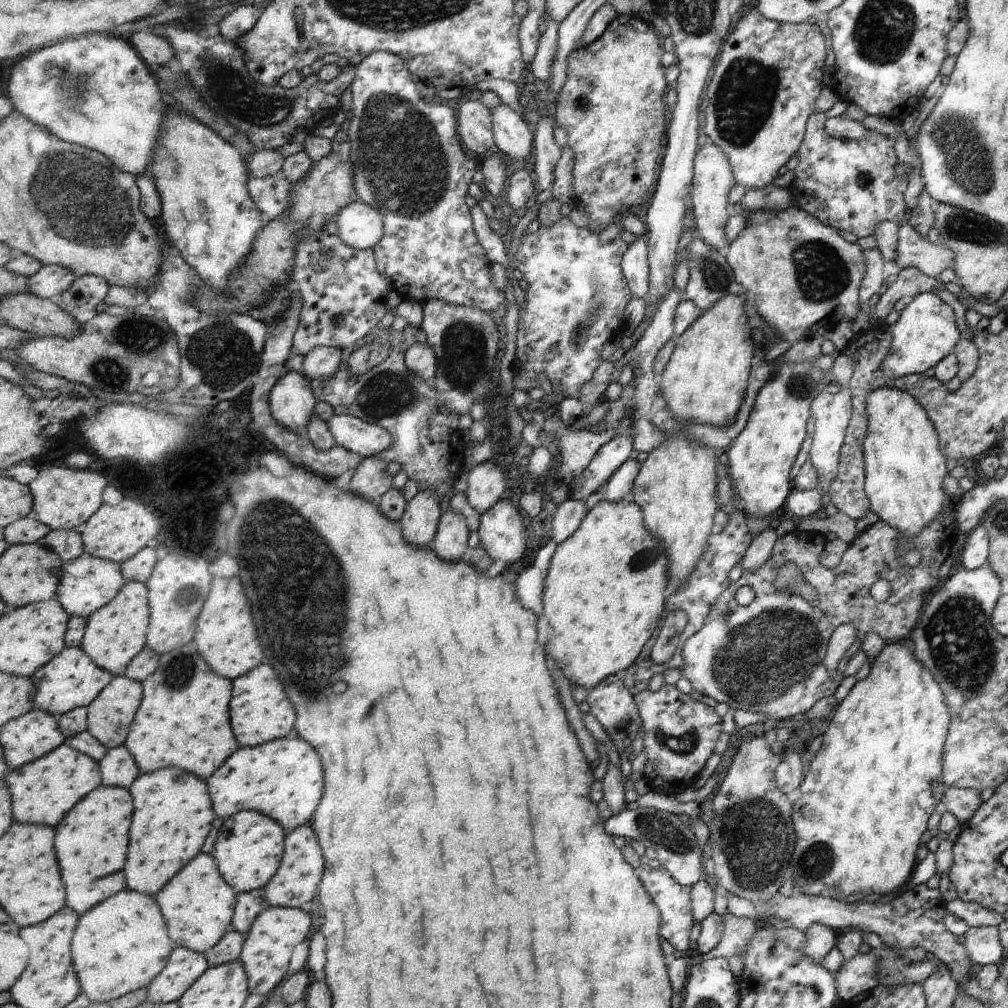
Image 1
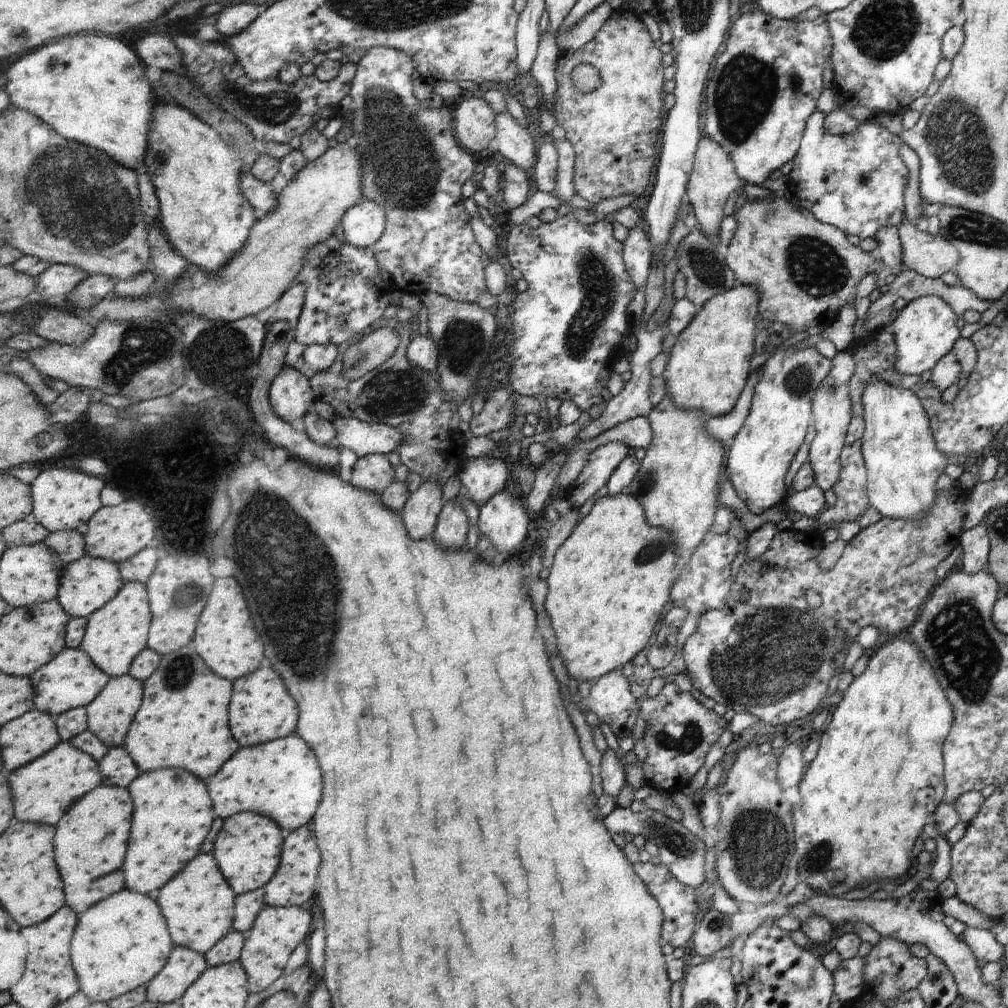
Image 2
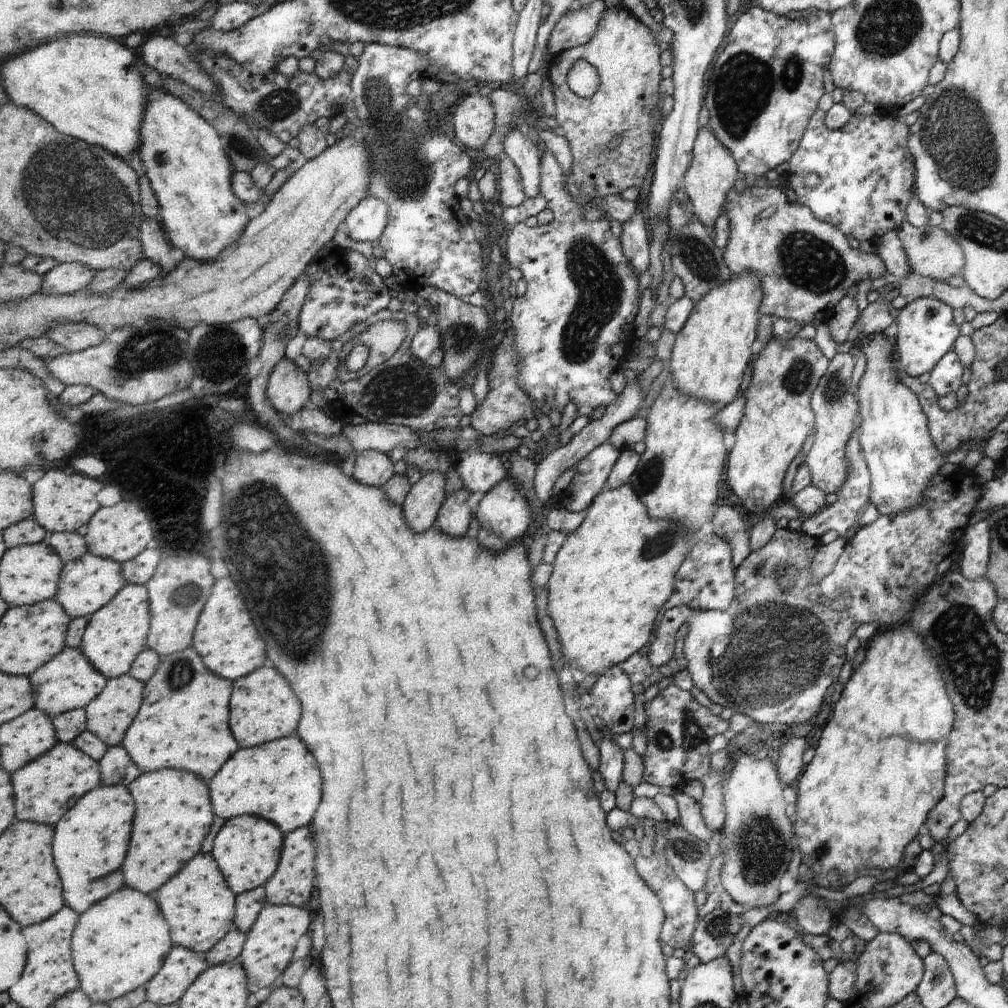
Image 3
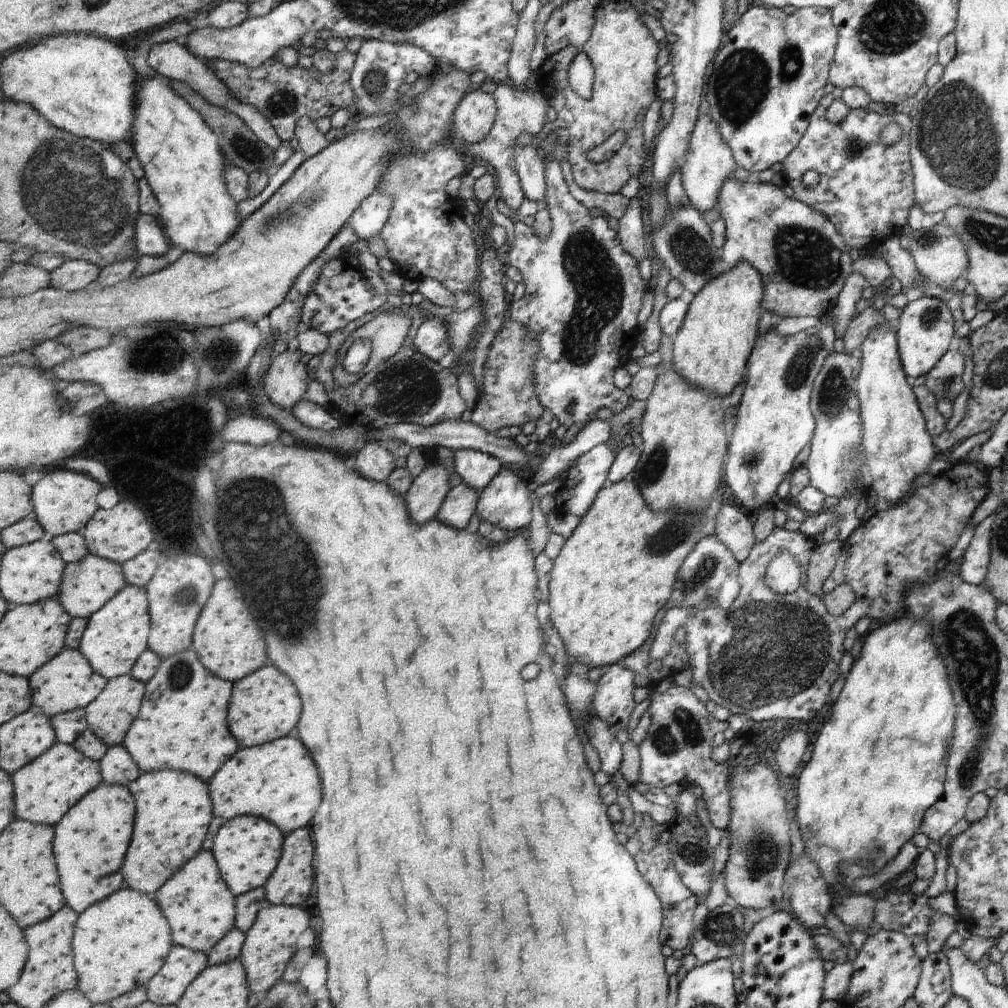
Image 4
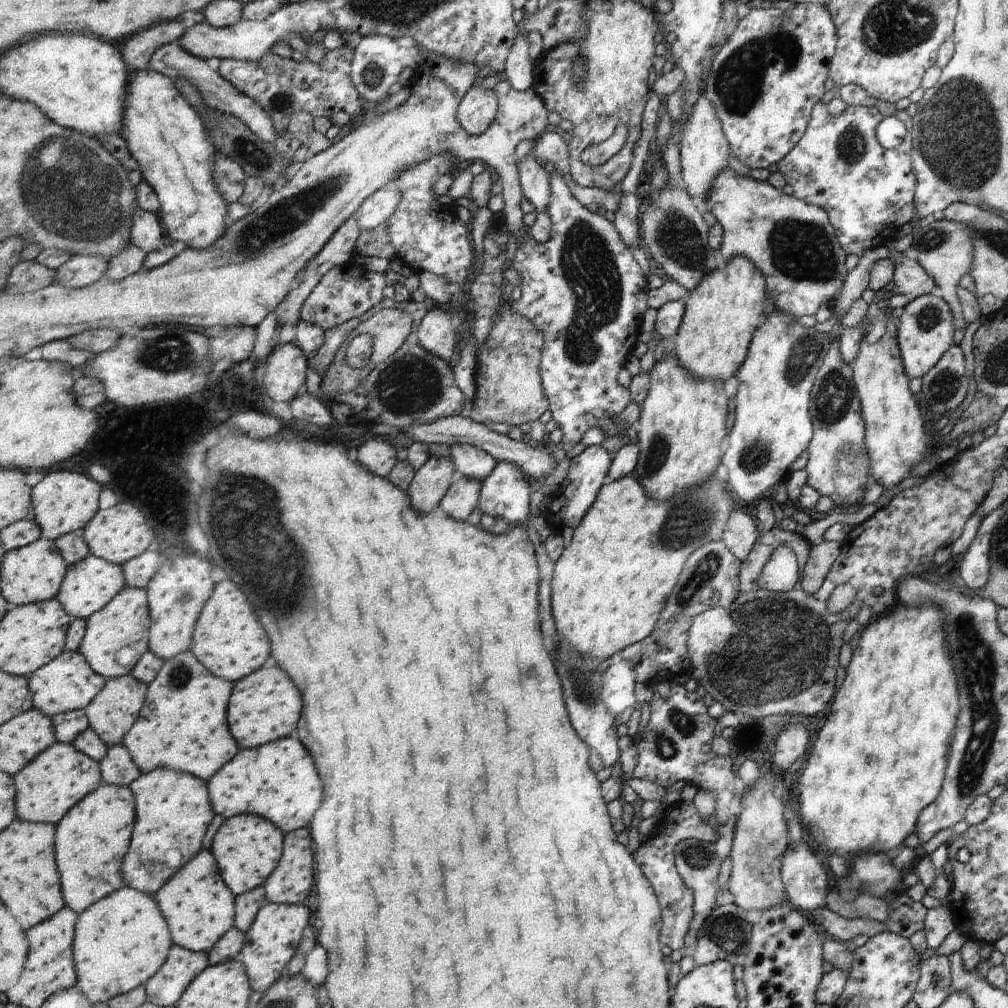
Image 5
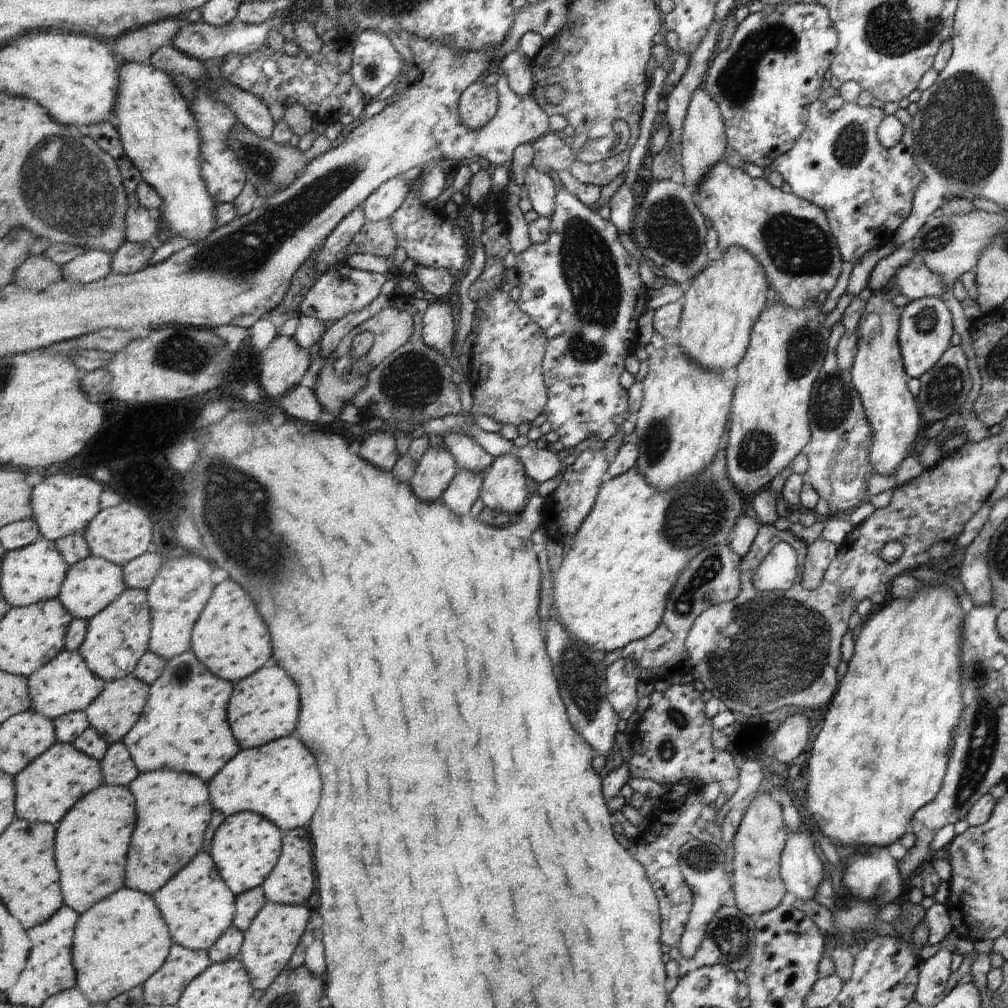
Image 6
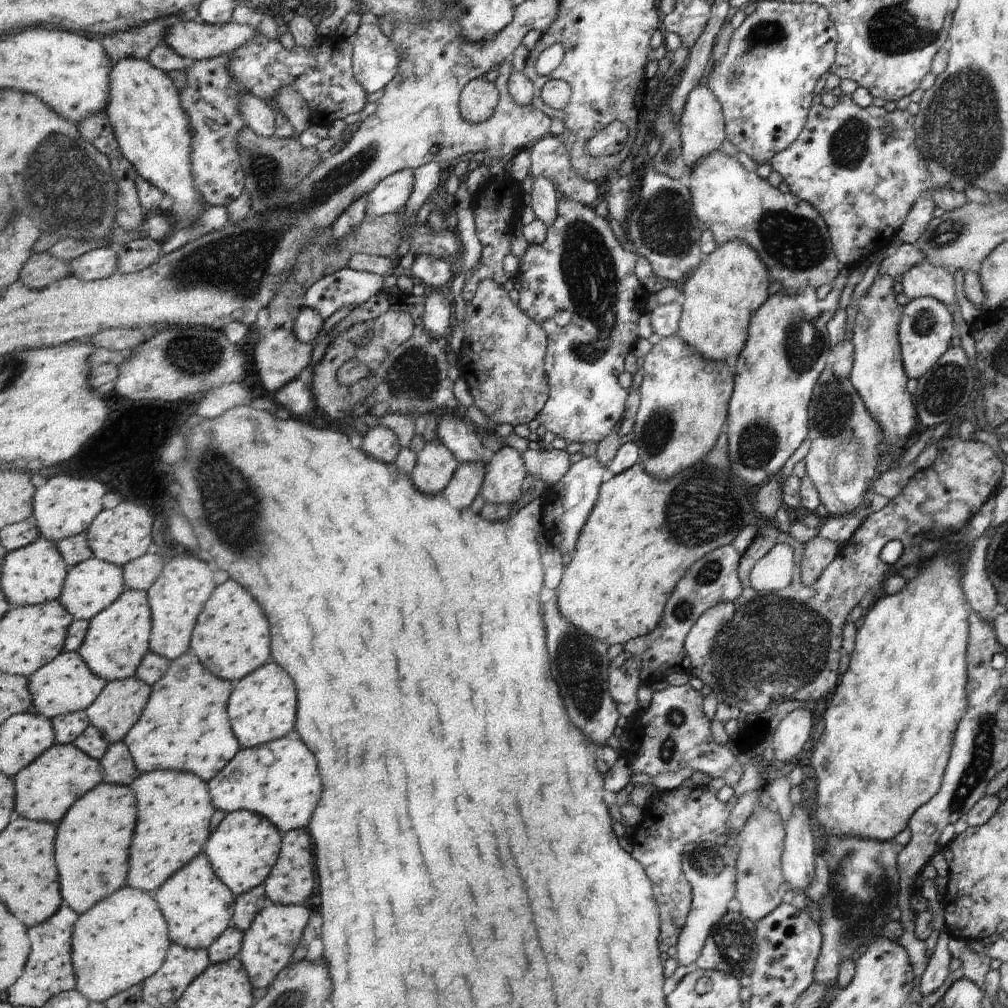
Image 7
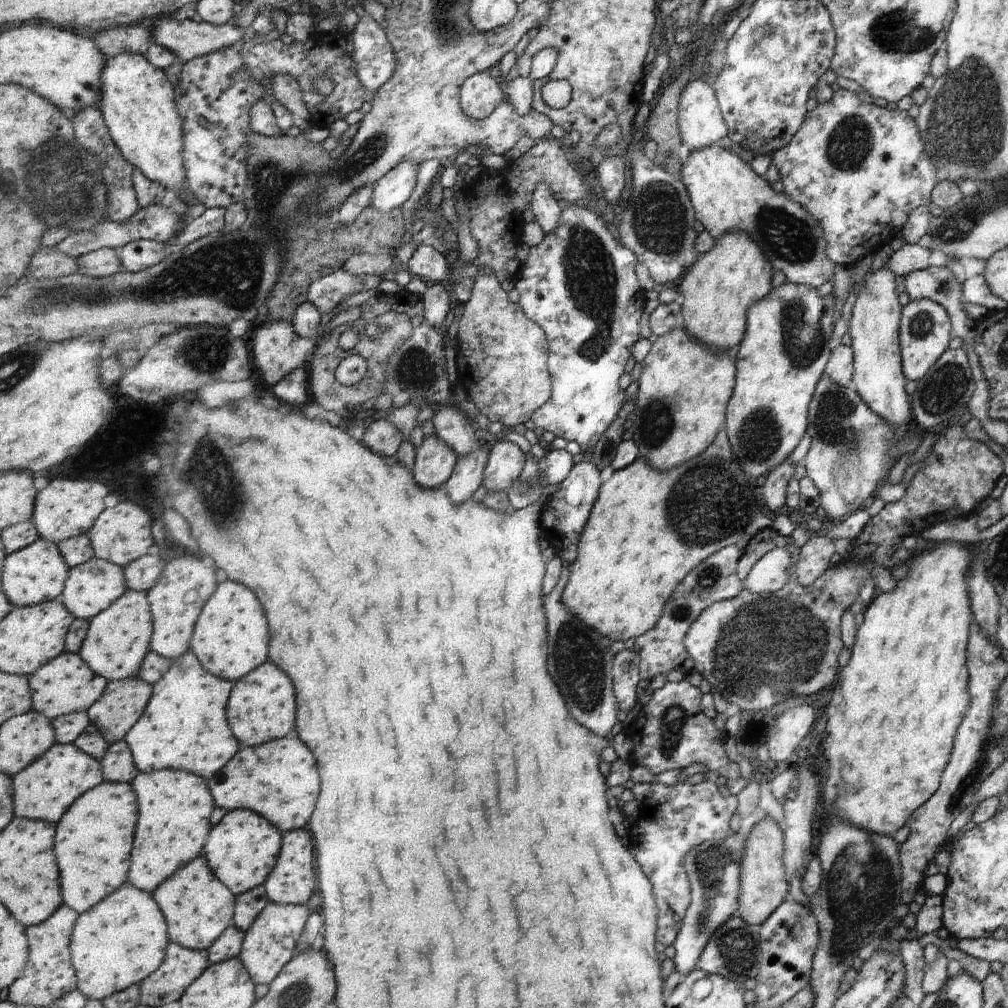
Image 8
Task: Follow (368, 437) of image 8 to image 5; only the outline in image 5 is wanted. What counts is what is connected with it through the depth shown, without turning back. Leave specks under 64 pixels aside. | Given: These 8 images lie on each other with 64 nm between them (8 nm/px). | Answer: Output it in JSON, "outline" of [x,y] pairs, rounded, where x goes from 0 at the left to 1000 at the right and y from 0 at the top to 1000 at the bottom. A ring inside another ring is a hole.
{"outline":[[[377,434],[368,436],[356,445],[355,458],[375,473],[386,475],[396,460],[395,446]]]}

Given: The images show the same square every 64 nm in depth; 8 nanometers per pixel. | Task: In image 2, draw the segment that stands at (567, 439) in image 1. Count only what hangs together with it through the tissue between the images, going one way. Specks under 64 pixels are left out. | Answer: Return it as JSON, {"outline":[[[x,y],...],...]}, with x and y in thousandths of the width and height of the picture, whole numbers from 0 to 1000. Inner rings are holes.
{"outline":[[[633,414],[611,423],[591,437],[581,437],[581,438],[575,438],[575,440],[567,438],[562,442],[565,446],[563,460],[558,464],[558,470],[554,472],[553,484],[563,485],[564,482],[567,482],[577,472],[585,452],[597,441],[619,438],[628,447],[633,444],[640,444],[643,447],[649,437],[651,437],[651,431],[649,431],[645,414]]]}

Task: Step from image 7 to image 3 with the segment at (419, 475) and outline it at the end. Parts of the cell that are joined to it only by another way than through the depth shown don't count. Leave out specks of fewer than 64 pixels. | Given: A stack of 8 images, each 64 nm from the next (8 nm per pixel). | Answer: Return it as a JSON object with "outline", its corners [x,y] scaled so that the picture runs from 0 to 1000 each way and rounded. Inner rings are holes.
{"outline":[[[438,469],[424,471],[410,484],[402,502],[402,514],[406,522],[415,529],[429,527],[434,522],[441,497],[442,476]]]}

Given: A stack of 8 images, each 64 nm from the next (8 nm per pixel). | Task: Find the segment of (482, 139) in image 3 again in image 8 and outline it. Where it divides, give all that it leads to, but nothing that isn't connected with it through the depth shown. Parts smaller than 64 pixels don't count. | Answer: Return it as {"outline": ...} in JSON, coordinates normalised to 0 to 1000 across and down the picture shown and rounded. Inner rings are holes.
{"outline":[[[486,71],[472,72],[458,87],[458,106],[471,119],[486,118],[502,99],[501,87]]]}

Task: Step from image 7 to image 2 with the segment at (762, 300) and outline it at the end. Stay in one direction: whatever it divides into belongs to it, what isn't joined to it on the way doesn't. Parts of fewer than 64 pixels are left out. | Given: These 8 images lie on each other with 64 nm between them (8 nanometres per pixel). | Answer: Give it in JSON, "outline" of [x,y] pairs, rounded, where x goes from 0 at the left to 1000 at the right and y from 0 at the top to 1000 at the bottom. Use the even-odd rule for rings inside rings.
{"outline":[[[734,282],[707,294],[693,306],[687,321],[674,331],[660,369],[662,389],[677,405],[694,405],[705,414],[722,411],[744,369],[744,355],[748,349],[748,315],[755,291],[748,282]]]}

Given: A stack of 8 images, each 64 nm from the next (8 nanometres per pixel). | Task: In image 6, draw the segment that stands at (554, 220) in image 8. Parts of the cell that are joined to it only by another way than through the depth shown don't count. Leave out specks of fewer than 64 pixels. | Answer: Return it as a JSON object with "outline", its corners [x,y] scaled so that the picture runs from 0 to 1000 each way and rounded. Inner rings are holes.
{"outline":[[[529,163],[524,165],[519,185],[524,187],[530,208],[536,214],[549,217],[553,200],[554,182],[548,174],[537,171]]]}

